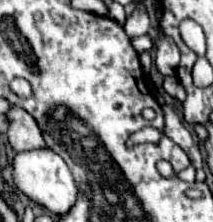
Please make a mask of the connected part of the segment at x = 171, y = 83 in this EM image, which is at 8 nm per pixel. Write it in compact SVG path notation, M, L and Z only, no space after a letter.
M175 75L164 78L163 88L167 94L181 102L186 99L186 91Z

